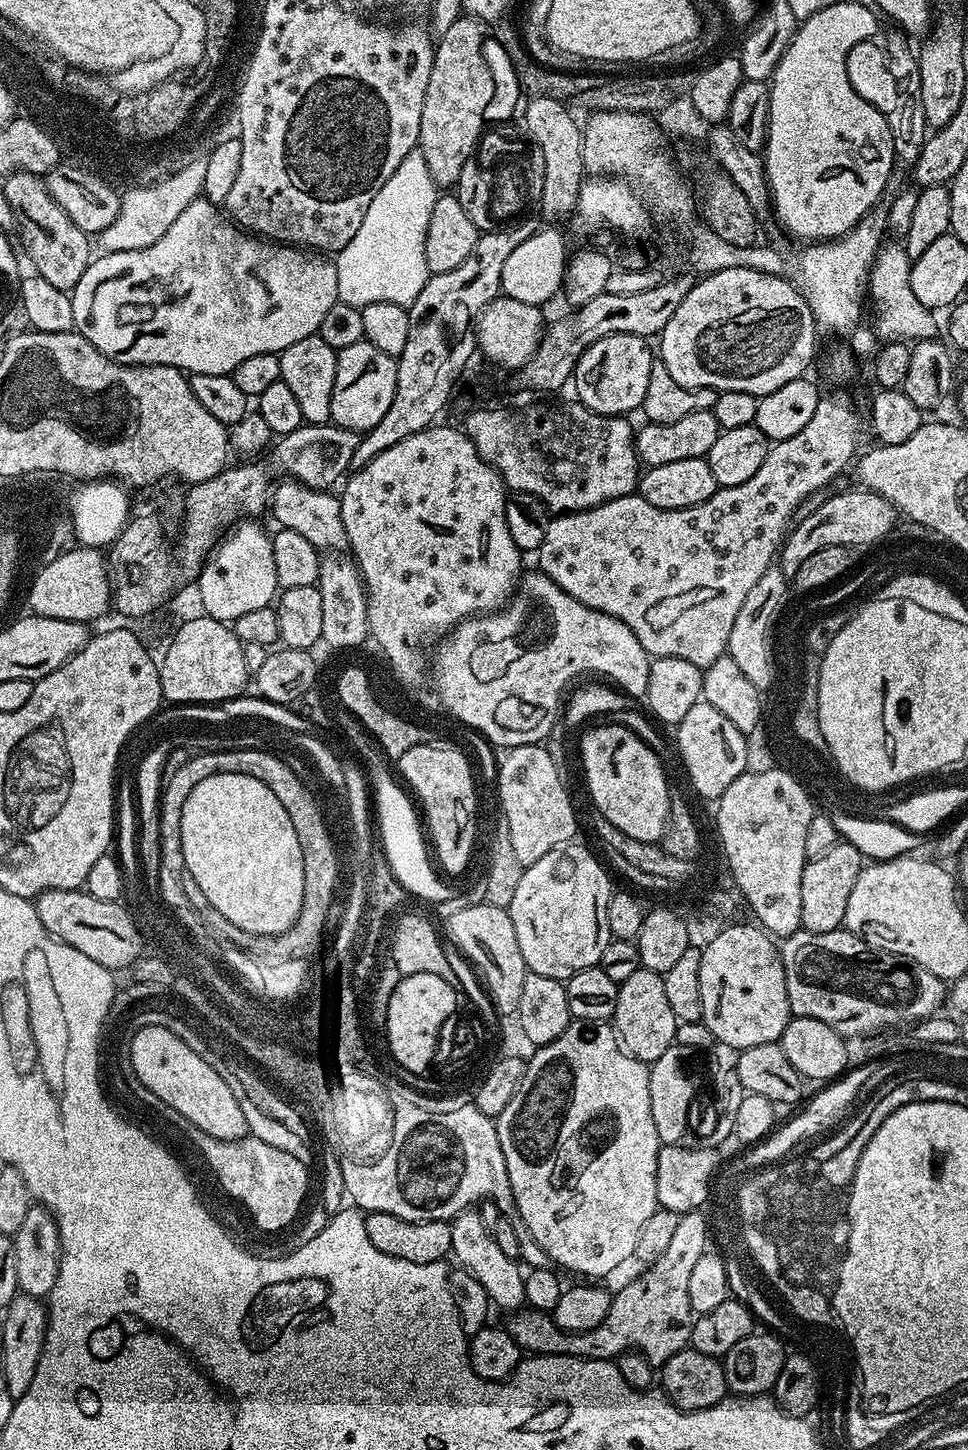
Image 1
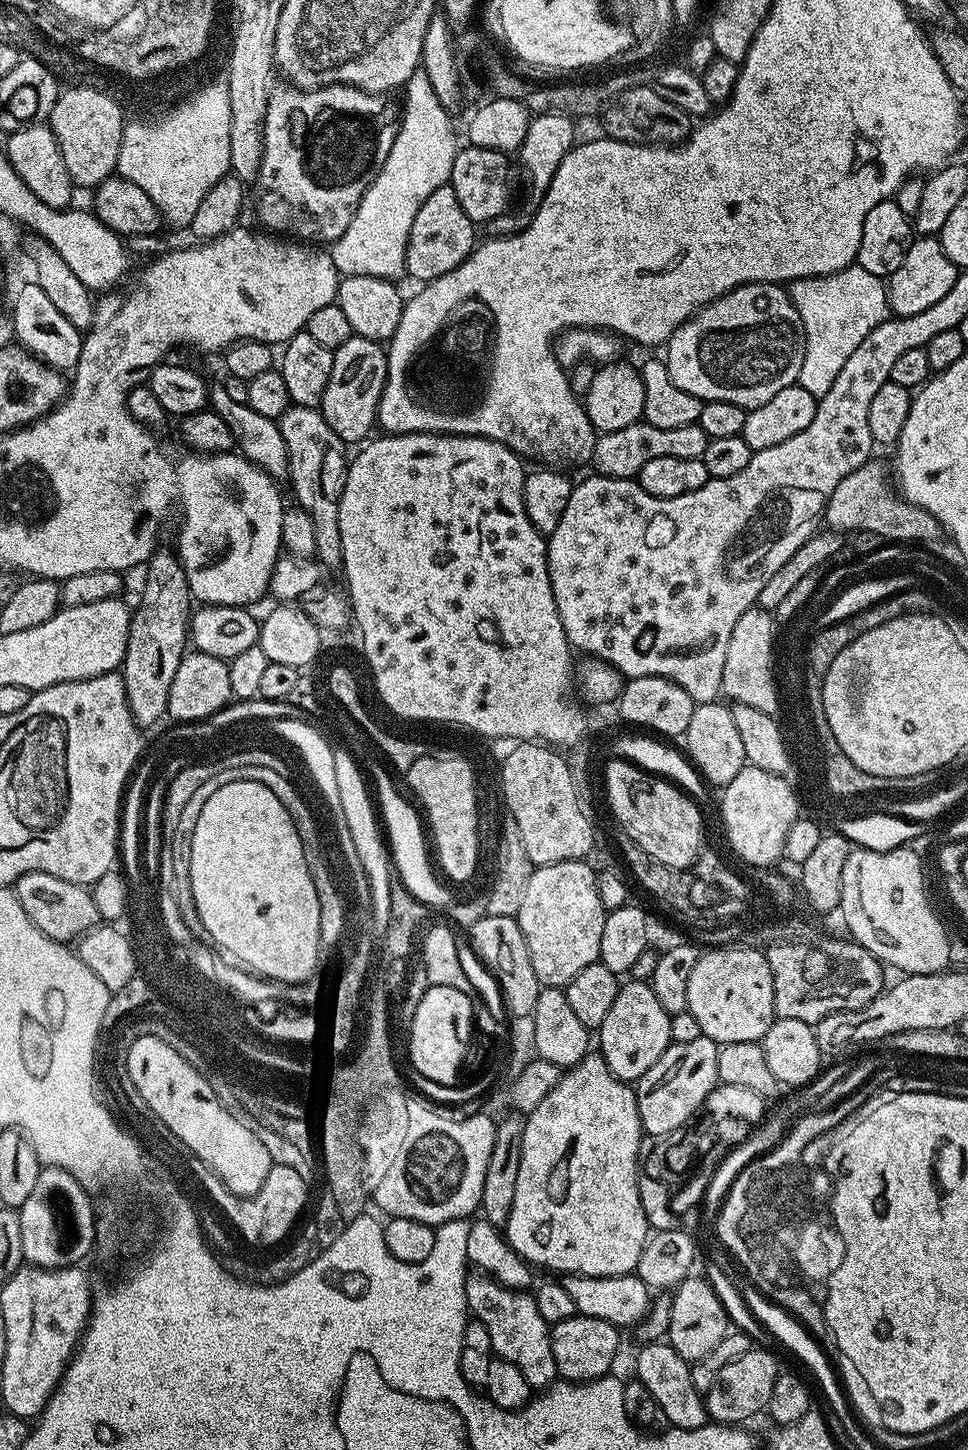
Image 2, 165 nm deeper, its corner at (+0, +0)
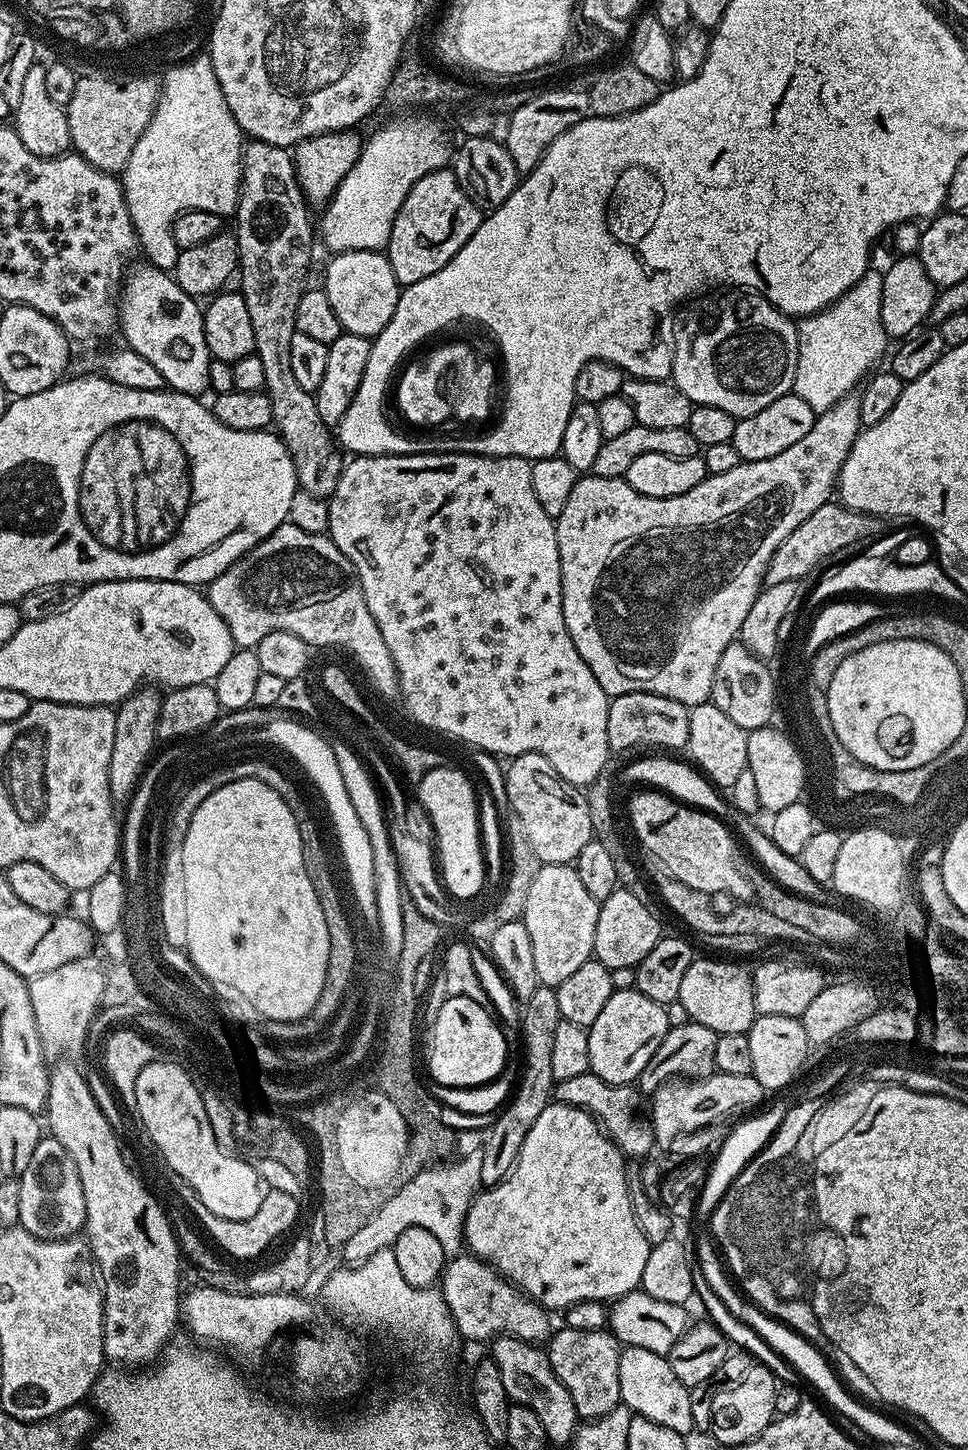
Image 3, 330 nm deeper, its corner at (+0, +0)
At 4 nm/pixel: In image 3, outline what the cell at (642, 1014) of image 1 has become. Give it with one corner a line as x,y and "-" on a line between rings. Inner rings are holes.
635,988
616,990
612,993
610,1002
606,1002
602,1014
598,1014
598,1019
593,1022
591,1028
587,1029
590,1071
611,1084
632,1084
639,1081
650,1058
654,1058
654,1050
658,1050
658,1046
662,1046
662,1038
666,1038
668,1030
668,1019
663,1004
646,998
646,994
637,992

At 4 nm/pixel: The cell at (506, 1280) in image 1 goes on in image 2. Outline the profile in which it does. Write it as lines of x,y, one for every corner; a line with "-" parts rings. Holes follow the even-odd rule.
472,1274
464,1281
463,1303
467,1311
469,1308
471,1315
486,1326
486,1334
490,1334
492,1343
491,1351
501,1360
514,1362
533,1390
543,1390
557,1379
550,1326
542,1314
538,1314
535,1295
502,1286
491,1276

